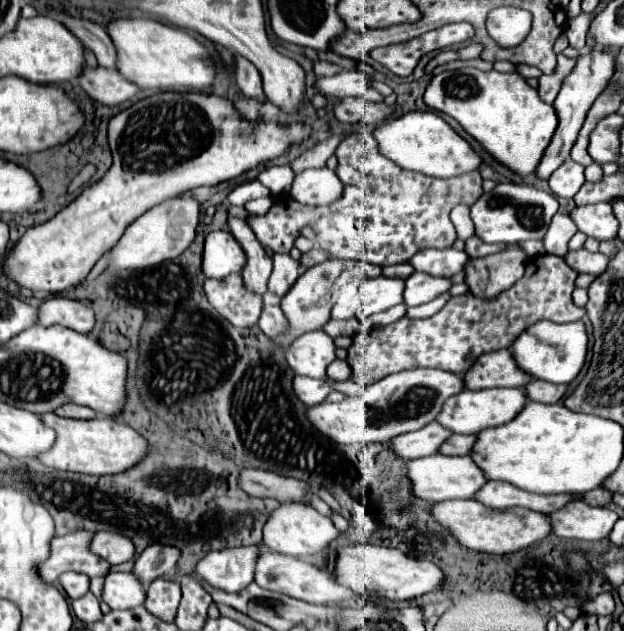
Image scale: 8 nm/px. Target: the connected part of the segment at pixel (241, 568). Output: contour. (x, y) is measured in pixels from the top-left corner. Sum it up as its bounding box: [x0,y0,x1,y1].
[194,547,260,593]

